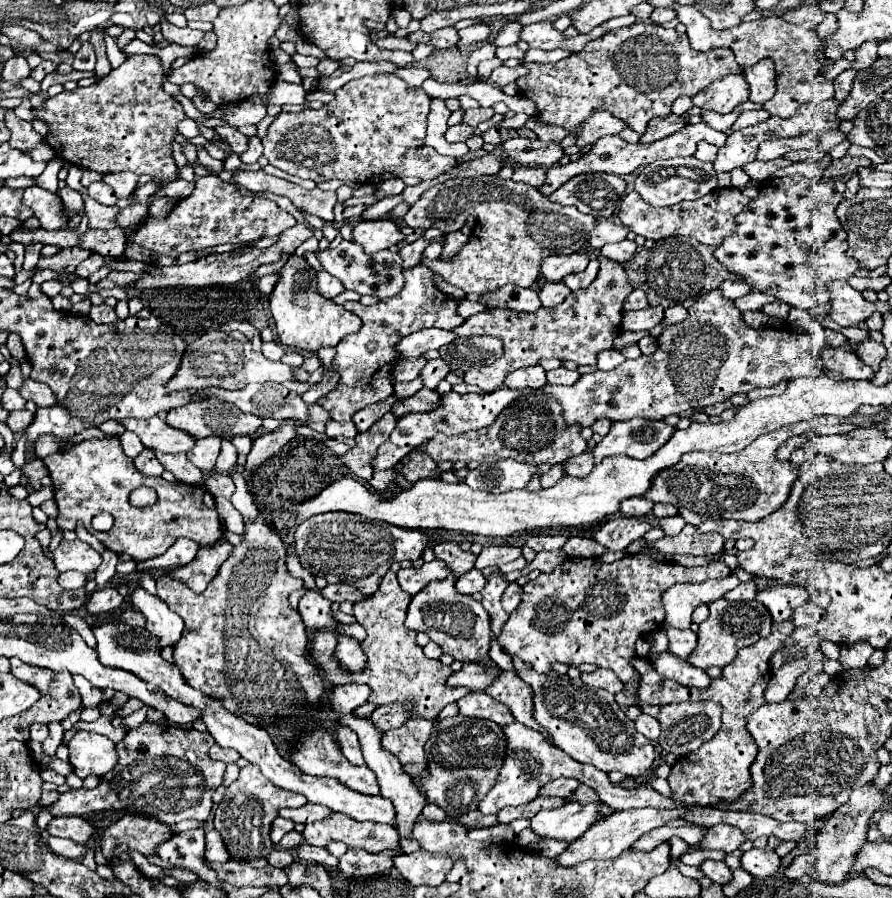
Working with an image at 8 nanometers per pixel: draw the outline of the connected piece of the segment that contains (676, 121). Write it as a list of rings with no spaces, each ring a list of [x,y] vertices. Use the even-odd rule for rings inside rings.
[[[667,115],[667,117],[657,117],[649,121],[649,127],[645,131],[645,135],[641,137],[641,143],[653,143],[659,139],[665,139],[669,135],[673,135],[675,131],[679,131],[683,125],[687,125],[685,117],[679,115]]]

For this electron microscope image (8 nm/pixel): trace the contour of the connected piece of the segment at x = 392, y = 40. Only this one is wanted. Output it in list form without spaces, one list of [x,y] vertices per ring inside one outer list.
[[[389,35],[385,39],[377,39],[377,45],[381,49],[403,49],[403,51],[413,51],[417,47],[408,38],[393,37],[393,35]]]

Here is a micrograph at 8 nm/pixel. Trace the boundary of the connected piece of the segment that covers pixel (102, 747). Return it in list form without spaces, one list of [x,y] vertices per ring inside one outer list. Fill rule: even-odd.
[[[77,731],[69,741],[69,763],[73,773],[81,779],[89,775],[103,777],[117,763],[115,743],[99,733]]]

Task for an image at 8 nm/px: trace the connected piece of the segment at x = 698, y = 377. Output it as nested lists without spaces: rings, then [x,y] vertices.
[[[715,289],[707,293],[705,297],[699,297],[689,309],[687,319],[675,325],[663,327],[663,331],[657,335],[657,351],[649,357],[641,355],[635,361],[625,361],[623,365],[615,367],[613,371],[595,371],[591,375],[581,375],[575,385],[545,385],[543,393],[553,395],[563,405],[563,417],[565,423],[573,425],[579,423],[581,427],[593,425],[593,421],[607,417],[611,421],[629,421],[635,417],[643,419],[665,419],[669,415],[677,415],[681,411],[687,411],[691,407],[705,407],[715,405],[731,399],[735,393],[749,393],[757,387],[771,387],[779,383],[781,379],[797,379],[797,377],[817,377],[825,373],[831,379],[843,381],[843,379],[871,379],[873,371],[869,365],[865,365],[857,353],[853,353],[853,345],[847,347],[829,347],[821,345],[815,347],[813,339],[807,333],[793,331],[789,327],[785,329],[751,329],[743,317],[741,311],[733,305],[731,299],[725,299],[721,289]]]

